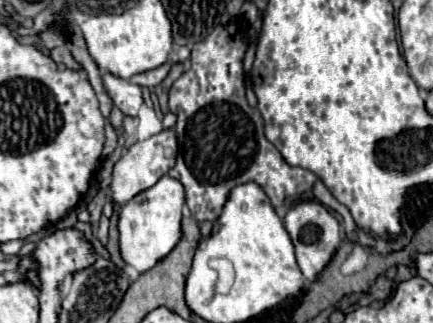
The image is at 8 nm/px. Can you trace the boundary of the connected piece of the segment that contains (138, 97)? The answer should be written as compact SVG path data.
M107 71L101 73L103 79L103 87L107 91L107 95L111 97L113 105L123 113L123 115L131 115L135 117L141 103L143 103L143 95L141 95L141 87L133 85L125 79L119 79Z

